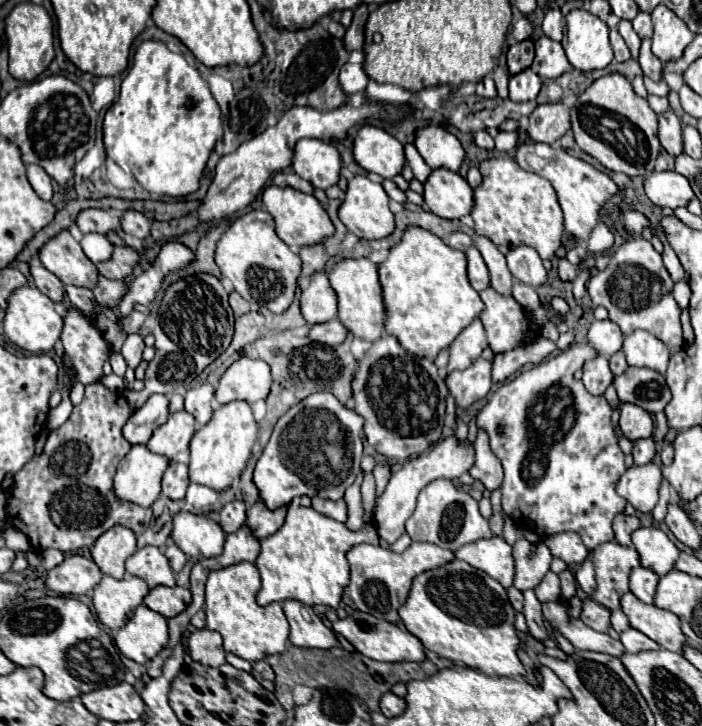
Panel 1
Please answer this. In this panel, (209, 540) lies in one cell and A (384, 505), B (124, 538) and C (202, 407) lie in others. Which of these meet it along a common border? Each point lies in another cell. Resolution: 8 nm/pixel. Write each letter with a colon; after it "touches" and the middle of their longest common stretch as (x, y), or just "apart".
A: apart
B: apart
C: apart

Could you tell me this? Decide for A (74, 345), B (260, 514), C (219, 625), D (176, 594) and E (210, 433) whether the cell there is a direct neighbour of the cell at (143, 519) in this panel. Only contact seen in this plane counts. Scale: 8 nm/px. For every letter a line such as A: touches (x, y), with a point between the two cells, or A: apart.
A: touches (91, 382)
B: apart
C: apart
D: apart
E: apart

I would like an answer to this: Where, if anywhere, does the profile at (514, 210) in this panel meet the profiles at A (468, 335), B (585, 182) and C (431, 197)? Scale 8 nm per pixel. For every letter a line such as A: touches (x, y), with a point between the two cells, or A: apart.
A: apart
B: touches (551, 187)
C: touches (473, 201)

